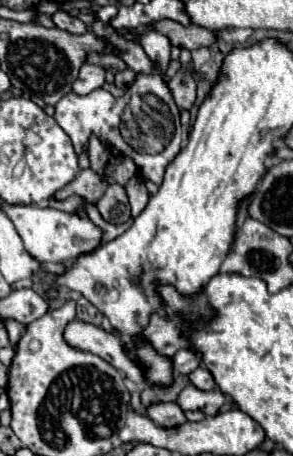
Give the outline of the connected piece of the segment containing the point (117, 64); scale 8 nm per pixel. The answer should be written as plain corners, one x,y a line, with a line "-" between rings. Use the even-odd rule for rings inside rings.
89,53
87,55
87,63
99,65
103,69
111,69
113,73
125,69
125,63
117,55
107,55
107,53

